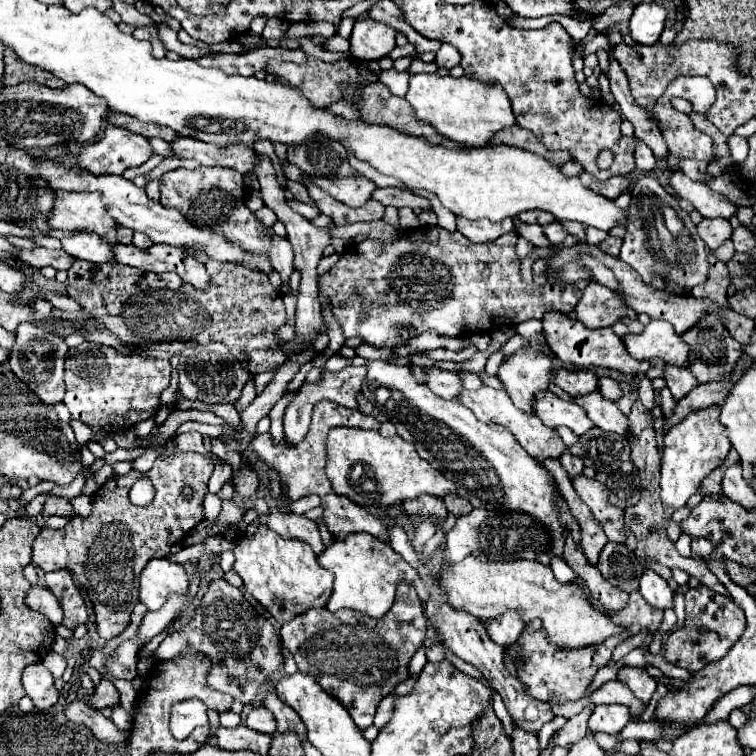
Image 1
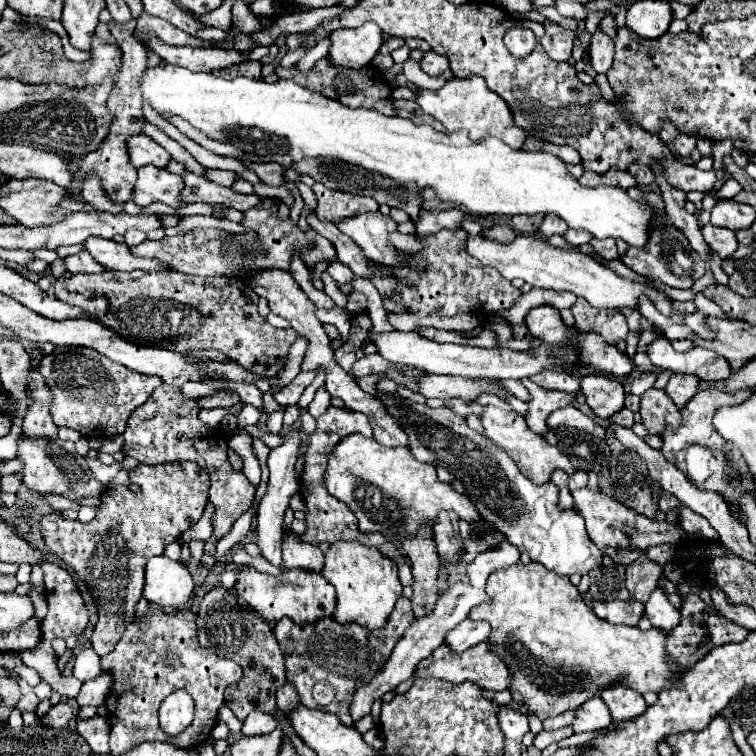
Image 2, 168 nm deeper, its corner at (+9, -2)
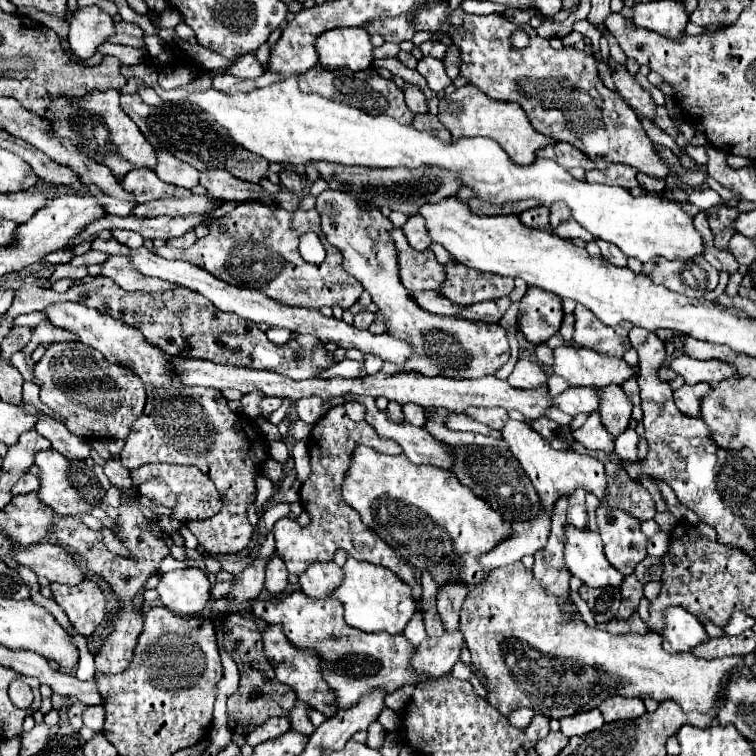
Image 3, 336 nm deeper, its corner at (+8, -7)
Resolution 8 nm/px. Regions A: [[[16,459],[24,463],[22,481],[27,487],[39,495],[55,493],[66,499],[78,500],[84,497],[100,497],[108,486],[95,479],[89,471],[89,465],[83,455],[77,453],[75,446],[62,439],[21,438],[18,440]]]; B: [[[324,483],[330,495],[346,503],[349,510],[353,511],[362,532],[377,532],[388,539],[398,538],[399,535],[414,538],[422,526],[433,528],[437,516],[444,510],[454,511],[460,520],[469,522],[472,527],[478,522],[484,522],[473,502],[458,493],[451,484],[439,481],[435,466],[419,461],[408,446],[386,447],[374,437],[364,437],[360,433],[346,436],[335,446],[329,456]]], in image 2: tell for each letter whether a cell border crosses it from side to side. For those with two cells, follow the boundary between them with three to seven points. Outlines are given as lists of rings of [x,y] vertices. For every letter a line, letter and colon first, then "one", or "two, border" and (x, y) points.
A: one
B: one

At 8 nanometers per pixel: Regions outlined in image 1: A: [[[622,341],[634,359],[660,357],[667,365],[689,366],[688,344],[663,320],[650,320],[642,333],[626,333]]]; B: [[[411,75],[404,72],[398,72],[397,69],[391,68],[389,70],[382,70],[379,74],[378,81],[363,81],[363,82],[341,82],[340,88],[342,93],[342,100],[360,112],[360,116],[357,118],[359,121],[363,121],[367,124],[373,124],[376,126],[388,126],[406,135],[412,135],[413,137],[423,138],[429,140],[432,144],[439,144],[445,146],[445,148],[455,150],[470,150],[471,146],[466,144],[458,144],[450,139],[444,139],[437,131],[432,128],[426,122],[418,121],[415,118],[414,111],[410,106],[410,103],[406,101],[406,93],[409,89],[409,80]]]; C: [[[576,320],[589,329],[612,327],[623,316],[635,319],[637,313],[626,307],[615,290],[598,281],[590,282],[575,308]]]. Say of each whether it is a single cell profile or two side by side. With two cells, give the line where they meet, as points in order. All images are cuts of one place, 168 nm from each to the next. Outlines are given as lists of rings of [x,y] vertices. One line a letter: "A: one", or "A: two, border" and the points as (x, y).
A: one
B: two, border (378, 80), (392, 93), (402, 97)
C: one

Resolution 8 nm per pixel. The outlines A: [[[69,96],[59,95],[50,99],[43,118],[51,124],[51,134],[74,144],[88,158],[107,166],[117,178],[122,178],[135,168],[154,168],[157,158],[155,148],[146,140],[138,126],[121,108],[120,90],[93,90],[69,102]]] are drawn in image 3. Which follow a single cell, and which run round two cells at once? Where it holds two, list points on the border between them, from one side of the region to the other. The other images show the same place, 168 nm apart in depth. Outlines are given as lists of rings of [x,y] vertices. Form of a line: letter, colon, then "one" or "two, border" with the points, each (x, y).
A: one

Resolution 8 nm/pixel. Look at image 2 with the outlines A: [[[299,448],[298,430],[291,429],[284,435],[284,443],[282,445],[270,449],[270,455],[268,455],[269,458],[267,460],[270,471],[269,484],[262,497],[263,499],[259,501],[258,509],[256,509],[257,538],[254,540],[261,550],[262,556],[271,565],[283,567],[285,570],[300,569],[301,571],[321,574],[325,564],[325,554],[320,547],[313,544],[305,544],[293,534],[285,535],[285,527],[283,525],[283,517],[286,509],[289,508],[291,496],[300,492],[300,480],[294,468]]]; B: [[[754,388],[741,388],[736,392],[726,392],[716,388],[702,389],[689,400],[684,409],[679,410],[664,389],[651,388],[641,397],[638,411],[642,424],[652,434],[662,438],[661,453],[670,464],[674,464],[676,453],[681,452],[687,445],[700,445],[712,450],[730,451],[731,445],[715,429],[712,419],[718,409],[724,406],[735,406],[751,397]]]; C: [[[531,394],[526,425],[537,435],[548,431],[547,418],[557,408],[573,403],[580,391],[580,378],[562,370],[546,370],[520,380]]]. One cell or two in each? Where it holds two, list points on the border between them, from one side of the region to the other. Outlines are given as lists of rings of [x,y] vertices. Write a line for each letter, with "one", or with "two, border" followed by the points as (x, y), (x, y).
A: two, border (285, 535), (281, 541), (282, 566)
B: two, border (681, 410), (681, 422), (675, 429), (669, 426), (662, 437)
C: two, border (528, 378), (543, 388), (577, 392)

